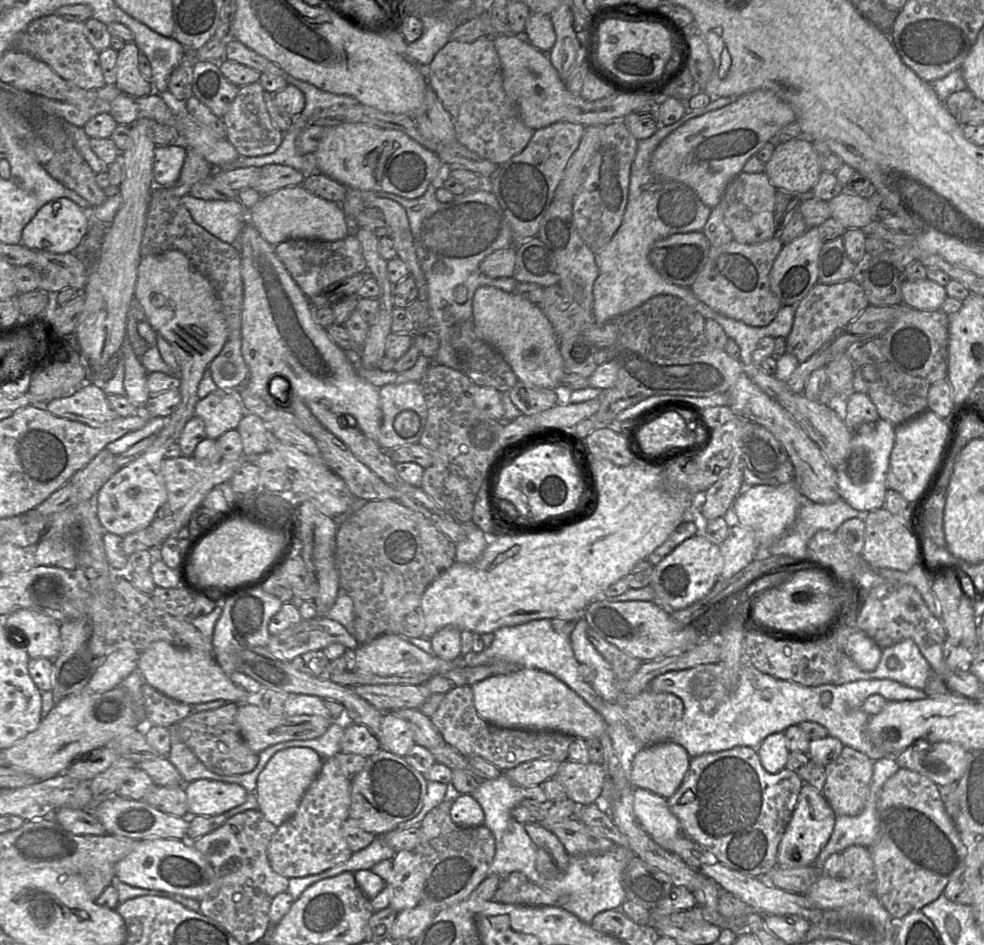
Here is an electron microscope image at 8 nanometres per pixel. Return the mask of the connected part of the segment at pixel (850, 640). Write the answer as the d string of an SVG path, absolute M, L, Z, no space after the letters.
M853 630L845 642L845 654L862 670L874 670L881 658L882 649L864 632Z

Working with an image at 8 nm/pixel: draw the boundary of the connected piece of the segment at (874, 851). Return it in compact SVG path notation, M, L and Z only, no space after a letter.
M900 768L891 776L882 787L876 807L880 831L877 842L868 847L874 863L873 893L890 916L899 922L910 912L935 901L951 880L961 879L967 849L946 811L939 786L916 771Z

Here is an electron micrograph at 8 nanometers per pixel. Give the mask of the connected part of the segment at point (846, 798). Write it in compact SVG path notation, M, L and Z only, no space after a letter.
M844 746L839 757L825 766L826 781L821 792L836 815L856 816L863 811L873 763L867 755Z

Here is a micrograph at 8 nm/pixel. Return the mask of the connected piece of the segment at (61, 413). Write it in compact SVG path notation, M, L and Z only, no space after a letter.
M88 381L75 394L50 401L46 405L46 411L60 418L100 427L121 417L110 406L107 396L101 384Z

